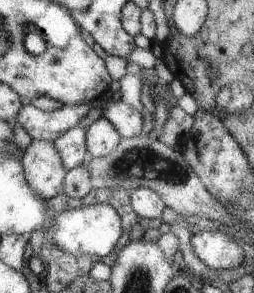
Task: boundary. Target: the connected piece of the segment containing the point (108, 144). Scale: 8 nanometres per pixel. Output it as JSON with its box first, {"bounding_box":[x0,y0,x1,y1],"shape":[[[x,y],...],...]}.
{"bounding_box":[86,117,121,156],"shape":[[[105,117],[98,118],[86,129],[86,150],[93,156],[109,154],[121,140],[120,132]]]}

